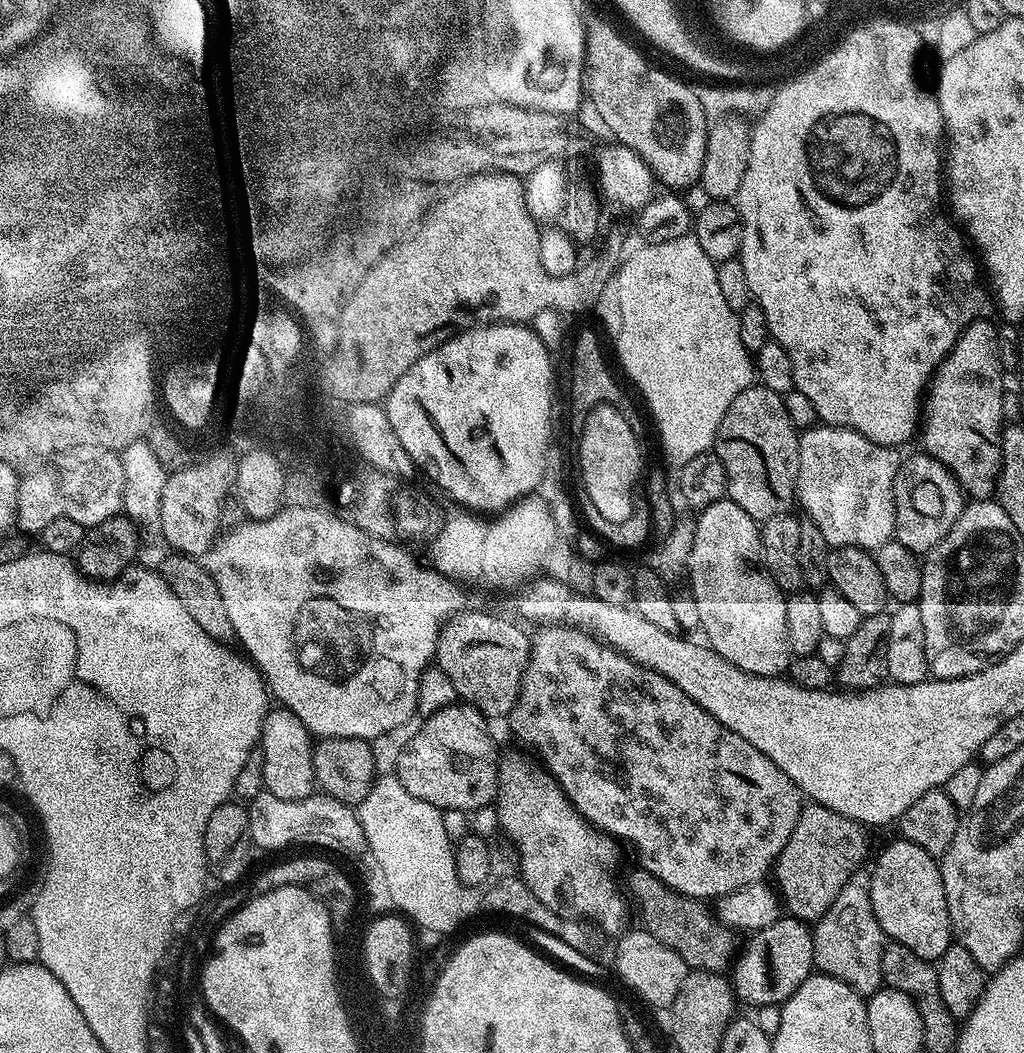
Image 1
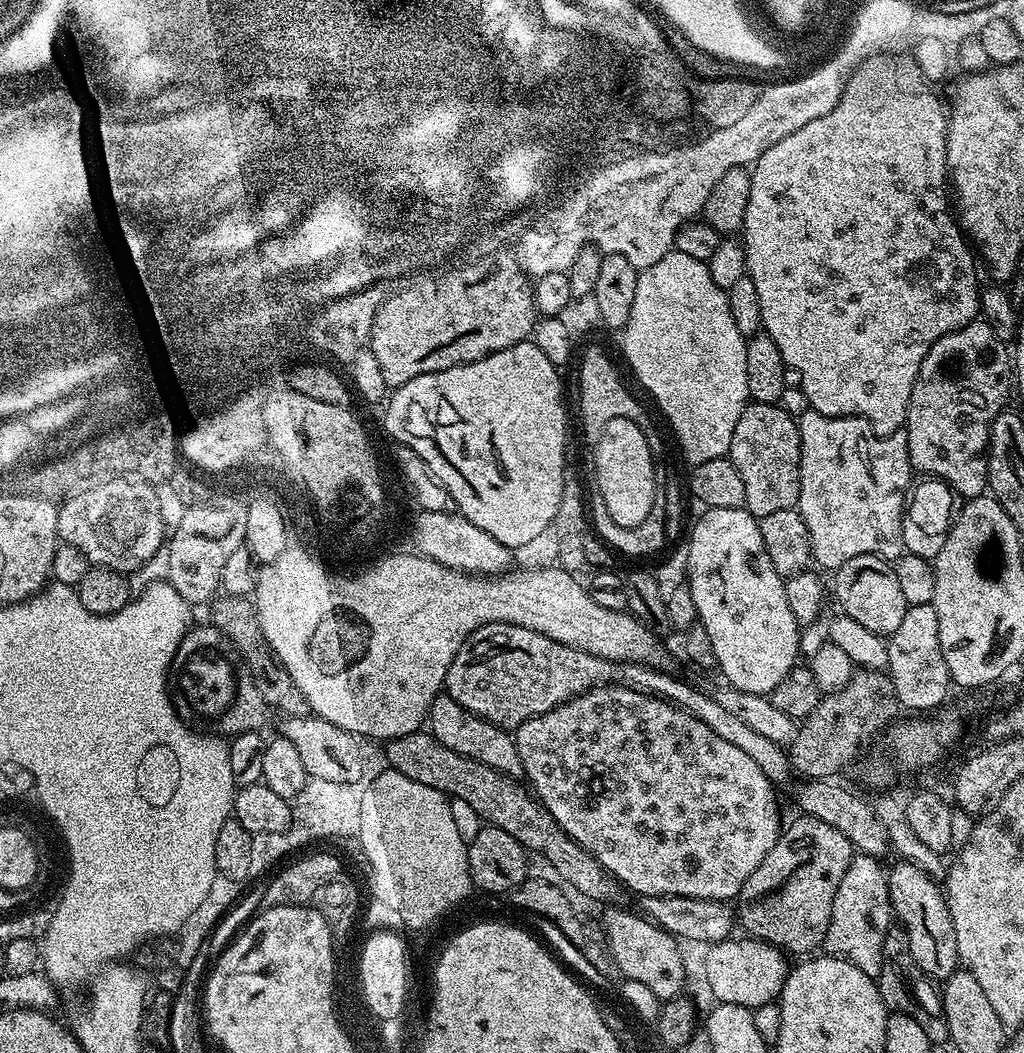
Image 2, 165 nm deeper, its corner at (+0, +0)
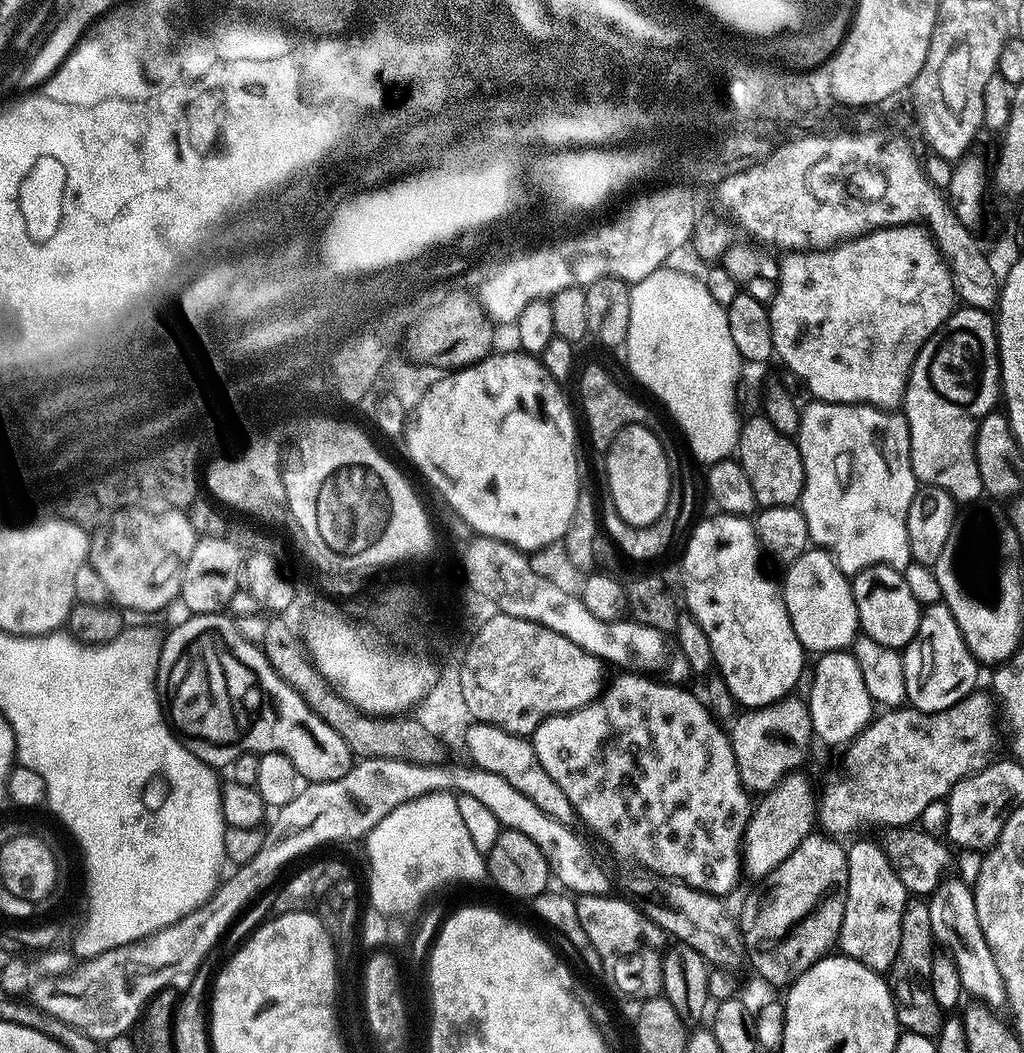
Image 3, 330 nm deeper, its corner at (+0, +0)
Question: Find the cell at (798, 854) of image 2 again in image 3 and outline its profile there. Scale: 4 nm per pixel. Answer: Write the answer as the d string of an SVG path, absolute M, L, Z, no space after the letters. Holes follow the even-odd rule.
M813 834L804 841L777 868L765 876L760 892L752 892L744 900L744 909L738 912L740 933L744 936L747 963L774 987L791 986L810 966L824 959L837 947L842 930L848 893L848 853L839 839L827 834Z

